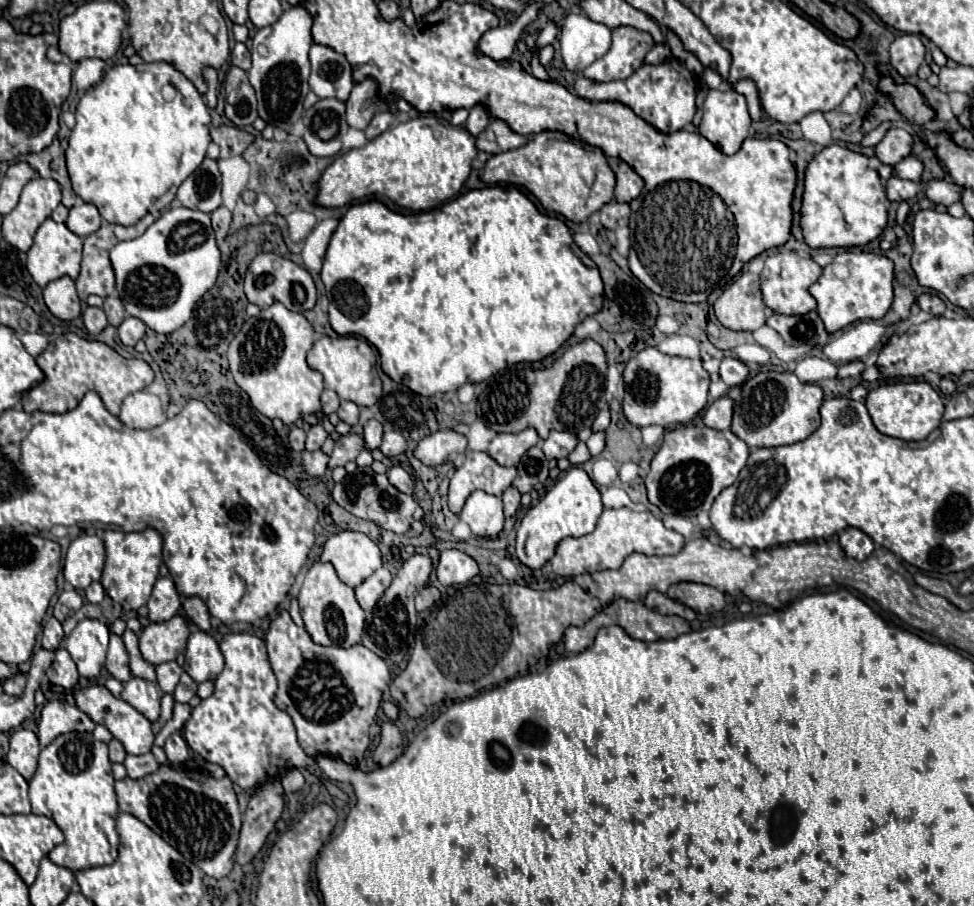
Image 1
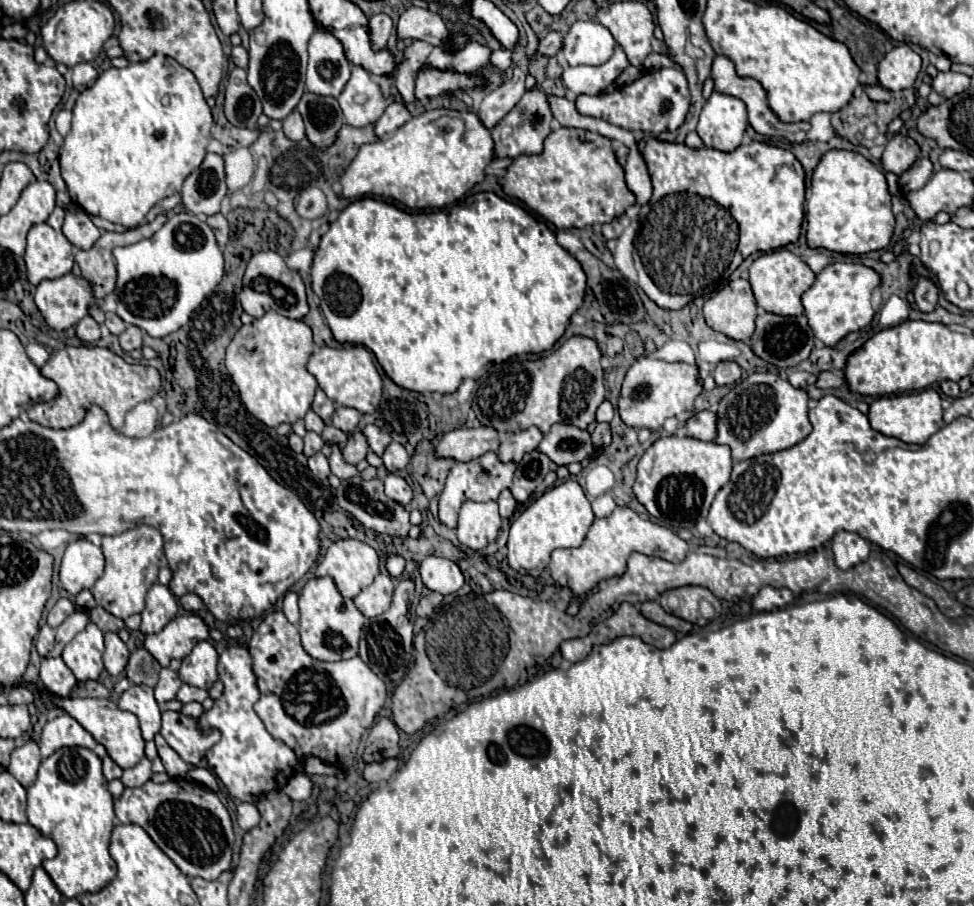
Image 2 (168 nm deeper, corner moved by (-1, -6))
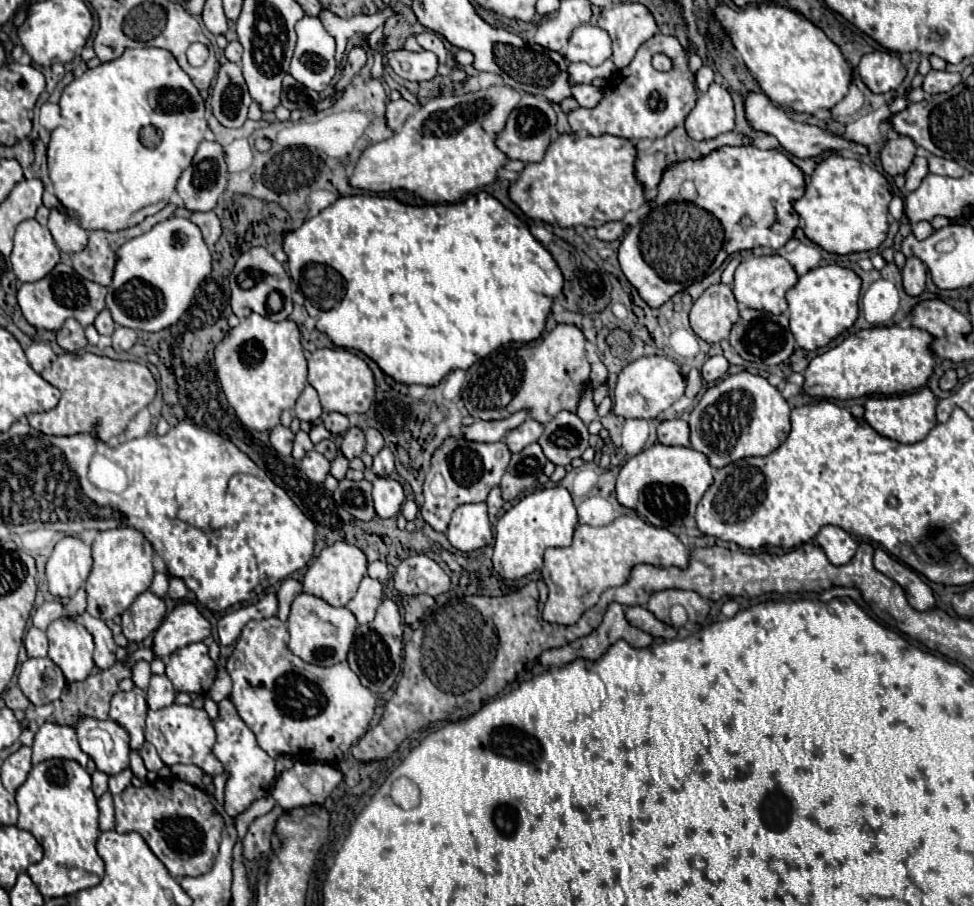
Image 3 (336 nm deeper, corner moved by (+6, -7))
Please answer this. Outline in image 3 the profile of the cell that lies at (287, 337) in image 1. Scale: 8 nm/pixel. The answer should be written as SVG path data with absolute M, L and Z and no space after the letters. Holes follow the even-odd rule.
M251 313L249 317L241 319L241 323L229 329L227 335L219 341L219 345L215 347L215 367L217 367L217 377L221 381L221 389L229 405L235 409L239 421L251 431L269 431L275 425L279 425L281 413L285 409L295 407L295 401L307 383L307 361L303 357L301 335L297 325L289 319L275 323L257 313Z

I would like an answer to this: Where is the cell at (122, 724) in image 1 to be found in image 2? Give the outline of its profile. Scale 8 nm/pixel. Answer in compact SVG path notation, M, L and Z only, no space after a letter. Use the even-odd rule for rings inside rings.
M16 682L14 686L24 686L32 692L38 692L46 698L50 698L52 704L56 704L58 708L62 708L66 714L70 714L72 718L76 718L100 744L104 744L104 748L108 750L108 754L112 756L112 760L120 766L120 768L130 768L136 766L142 758L144 758L144 738L142 732L138 730L138 718L134 718L134 714L120 710L116 706L114 700L104 700L104 698L58 698L56 694L50 694L48 690L42 690L42 686L38 682Z

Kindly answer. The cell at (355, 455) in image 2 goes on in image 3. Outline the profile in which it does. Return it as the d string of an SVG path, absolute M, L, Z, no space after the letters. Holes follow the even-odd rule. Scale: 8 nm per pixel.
M349 427L347 433L343 435L343 443L341 443L341 451L343 455L351 461L353 457L359 457L365 449L365 435L359 427Z

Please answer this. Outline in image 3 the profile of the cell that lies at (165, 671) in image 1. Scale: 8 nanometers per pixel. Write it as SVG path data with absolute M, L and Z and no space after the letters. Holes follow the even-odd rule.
M153 675L151 685L147 689L147 705L149 709L163 709L173 705L177 691L173 689L171 681L165 675Z

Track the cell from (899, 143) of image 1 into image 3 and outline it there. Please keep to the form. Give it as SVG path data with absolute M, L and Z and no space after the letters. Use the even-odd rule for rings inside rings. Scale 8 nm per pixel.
M897 137L889 143L885 143L885 147L881 149L881 163L883 163L883 169L895 177L895 175L903 175L913 157L915 157L915 143L911 137Z

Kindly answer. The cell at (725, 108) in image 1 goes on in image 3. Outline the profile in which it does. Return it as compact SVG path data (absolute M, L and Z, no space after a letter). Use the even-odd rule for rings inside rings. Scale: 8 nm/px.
M711 83L709 89L699 95L697 105L685 119L685 131L691 139L713 139L721 133L727 133L735 127L733 99L729 91L717 83Z

